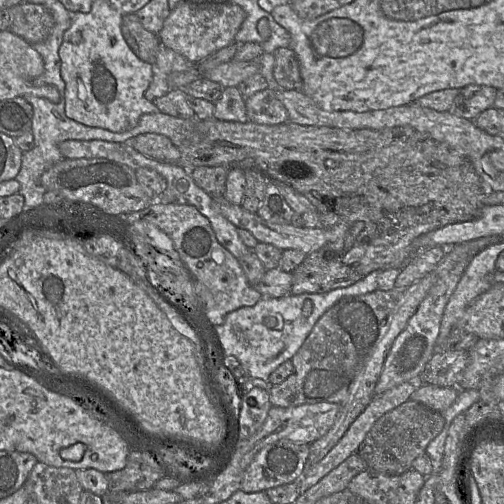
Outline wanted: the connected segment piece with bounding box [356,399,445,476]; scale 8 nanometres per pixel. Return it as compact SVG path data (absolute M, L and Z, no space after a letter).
M409 399L374 423L356 453L365 460L371 470L400 476L412 468L417 457L426 452L428 444L443 430L444 425L442 412Z

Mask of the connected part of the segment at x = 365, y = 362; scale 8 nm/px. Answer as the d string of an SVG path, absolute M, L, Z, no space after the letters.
M468 243L447 248L433 271L406 288L375 291L343 297L317 321L302 346L292 357L293 372L282 383L272 386L270 403L276 407L295 407L320 402L335 403L339 411L333 426L320 439L309 444L306 469L316 465L342 438L374 396L385 358L397 336L435 282L458 262L469 259Z

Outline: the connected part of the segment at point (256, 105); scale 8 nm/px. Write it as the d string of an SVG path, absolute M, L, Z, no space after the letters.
M265 89L245 99L246 113L250 121L264 125L288 123L289 114L276 91Z

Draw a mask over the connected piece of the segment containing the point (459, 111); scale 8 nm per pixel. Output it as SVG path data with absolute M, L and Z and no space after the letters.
M485 85L465 86L460 90L448 112L473 121L482 111L493 106L497 90Z

